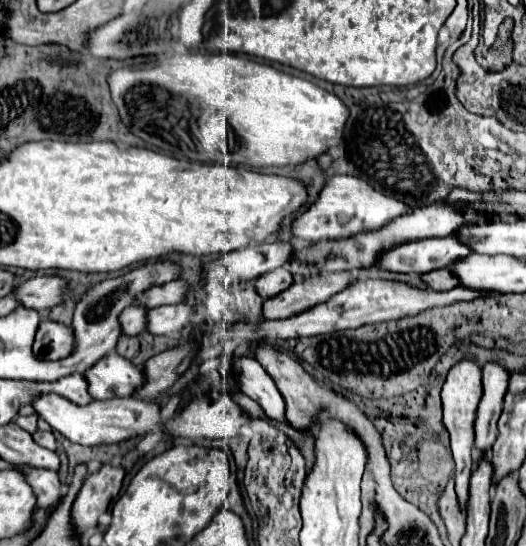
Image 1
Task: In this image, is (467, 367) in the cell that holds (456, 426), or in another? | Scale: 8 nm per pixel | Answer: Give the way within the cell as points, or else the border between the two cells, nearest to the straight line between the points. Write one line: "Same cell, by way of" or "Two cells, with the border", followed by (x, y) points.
Same cell, by way of (457, 391)

